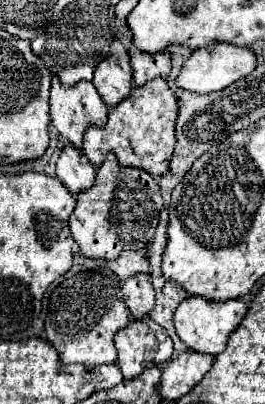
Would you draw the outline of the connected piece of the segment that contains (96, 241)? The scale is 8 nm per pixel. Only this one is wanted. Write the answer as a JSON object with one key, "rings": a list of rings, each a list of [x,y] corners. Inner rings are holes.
{"rings":[[[107,154],[105,162],[97,168],[93,186],[77,194],[69,228],[85,256],[115,260],[123,250],[139,250],[153,240],[161,208],[163,198],[153,176],[145,170],[121,166],[115,154]]]}

